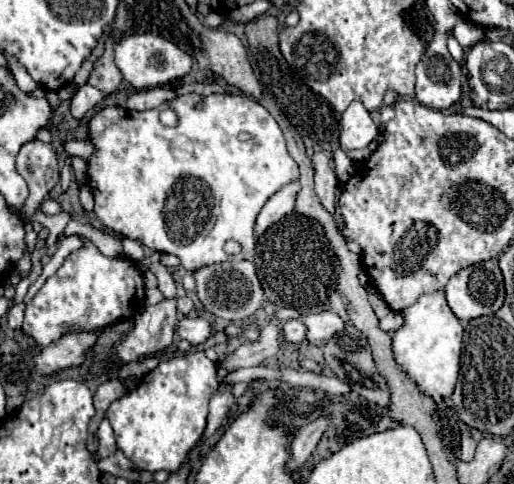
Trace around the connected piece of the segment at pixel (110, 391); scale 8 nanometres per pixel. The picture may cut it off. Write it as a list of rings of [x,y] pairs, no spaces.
[[[110,379],[106,383],[102,383],[96,393],[94,393],[94,407],[96,407],[96,415],[90,419],[90,425],[88,425],[88,443],[86,443],[86,449],[90,453],[96,453],[98,449],[98,443],[96,443],[96,429],[98,429],[98,423],[104,419],[106,415],[106,409],[110,407],[112,401],[120,399],[124,395],[124,385],[116,379]]]

